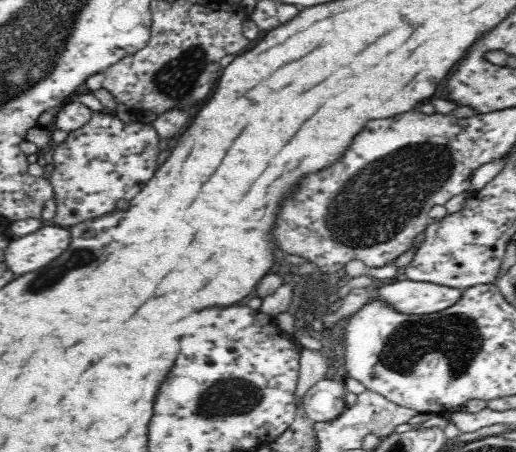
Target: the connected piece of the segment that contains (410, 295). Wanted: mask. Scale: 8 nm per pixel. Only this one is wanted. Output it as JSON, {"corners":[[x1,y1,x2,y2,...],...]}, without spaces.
{"corners":[[401,280,383,285,378,291,378,297,382,301,389,303,394,310,408,315,426,315,428,313,439,313,457,304,462,297,463,290,454,287,440,286,435,283,415,282]]}

